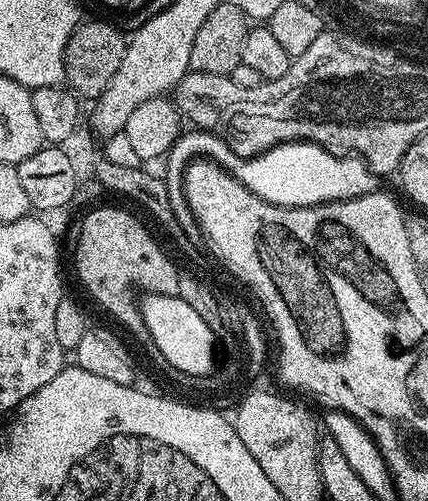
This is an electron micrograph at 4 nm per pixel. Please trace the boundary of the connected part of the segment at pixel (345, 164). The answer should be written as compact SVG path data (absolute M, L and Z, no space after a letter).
M191 128L180 133L174 146L164 157L164 180L169 198L174 199L181 194L183 173L192 162L199 159L216 163L240 183L244 183L248 191L260 195L260 199L273 205L323 205L326 201L347 201L353 197L363 197L379 192L380 189L379 174L353 155L329 153L318 145L295 143L278 145L256 157L241 157L236 155L236 151L232 151L232 147L228 147L228 143L224 143L224 139L202 129Z

